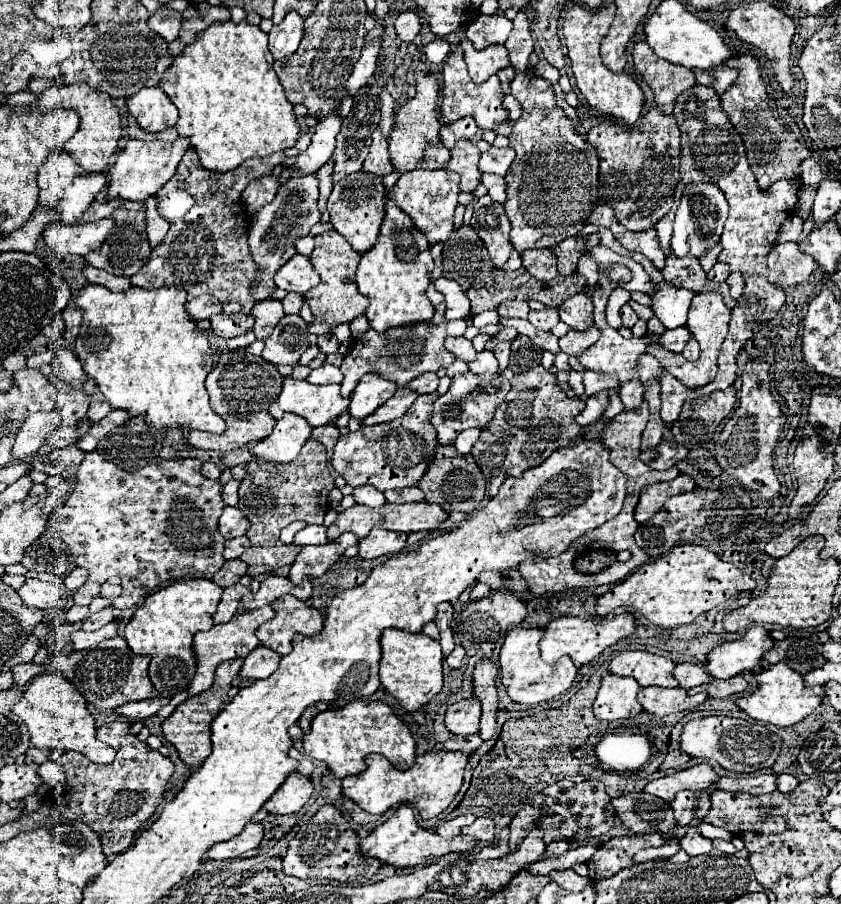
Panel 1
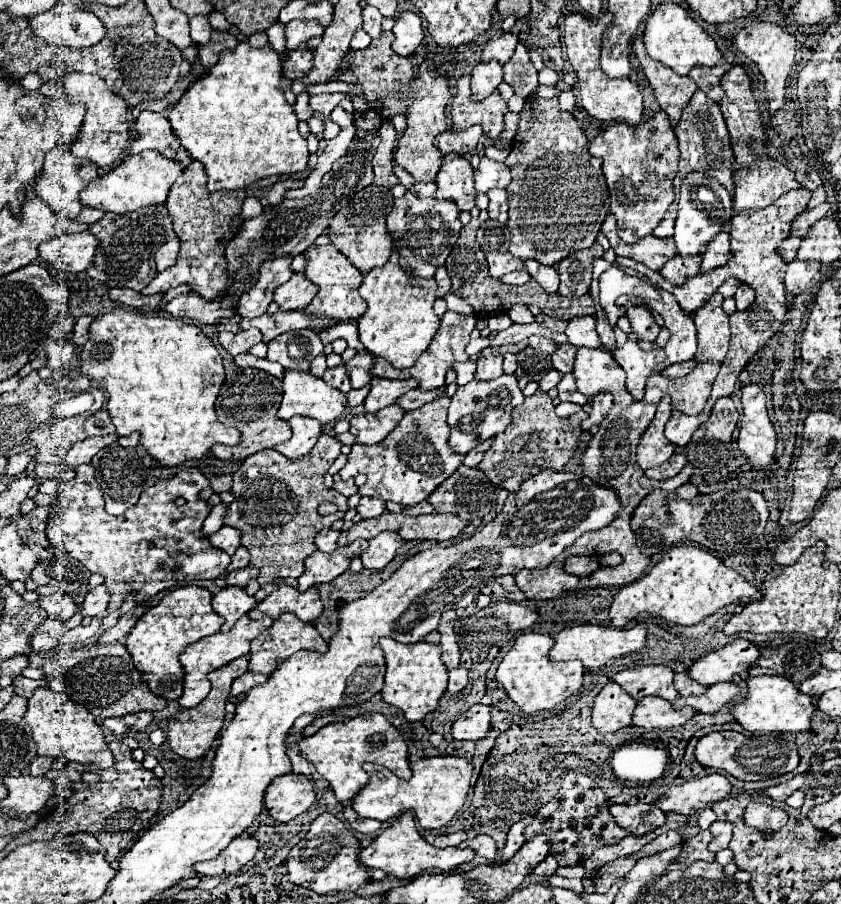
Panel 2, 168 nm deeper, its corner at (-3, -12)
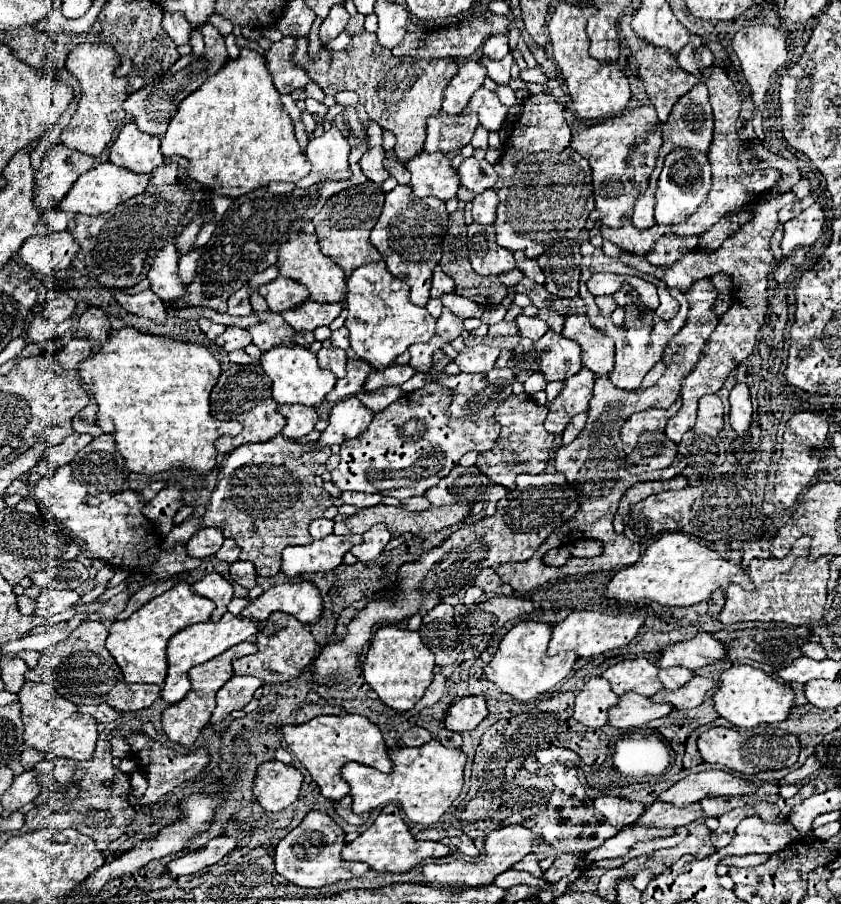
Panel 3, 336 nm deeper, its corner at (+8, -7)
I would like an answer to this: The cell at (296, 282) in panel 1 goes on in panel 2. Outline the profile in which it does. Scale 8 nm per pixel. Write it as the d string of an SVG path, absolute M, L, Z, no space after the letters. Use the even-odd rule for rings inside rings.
M297 272L289 278L289 282L277 286L273 300L279 310L303 310L317 294L317 286L305 278L303 272Z

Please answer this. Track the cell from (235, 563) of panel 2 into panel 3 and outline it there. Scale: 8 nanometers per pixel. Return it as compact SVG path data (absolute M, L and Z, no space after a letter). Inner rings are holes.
M224 539L224 545L222 545L220 551L216 553L216 557L218 557L220 561L226 561L226 563L238 561L238 555L240 555L240 549L238 549L238 545L236 545L234 539Z

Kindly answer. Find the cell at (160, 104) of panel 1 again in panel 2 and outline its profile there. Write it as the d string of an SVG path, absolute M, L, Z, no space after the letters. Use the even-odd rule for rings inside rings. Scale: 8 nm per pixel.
M141 112L135 122L137 138L131 142L129 154L137 154L143 150L157 150L161 156L175 160L179 150L179 142L173 134L173 128L167 118L155 112Z

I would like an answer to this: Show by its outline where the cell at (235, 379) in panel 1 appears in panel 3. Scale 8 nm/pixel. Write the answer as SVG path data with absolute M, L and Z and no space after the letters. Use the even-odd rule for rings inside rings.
M232 365L226 371L222 371L218 383L212 389L210 409L216 419L236 419L244 425L242 433L237 436L224 435L215 441L214 447L220 455L226 455L246 443L268 441L274 435L278 435L286 425L284 417L278 413L276 401L272 399L272 381L266 377L260 365Z

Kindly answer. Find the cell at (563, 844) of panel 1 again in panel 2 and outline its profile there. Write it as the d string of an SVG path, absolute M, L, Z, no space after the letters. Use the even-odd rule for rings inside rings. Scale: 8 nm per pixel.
M549 854L543 862L539 862L535 868L533 868L533 874L535 876L545 876L545 878L549 878L549 876L553 876L555 874L555 870L559 868L559 864L557 864L557 860Z

